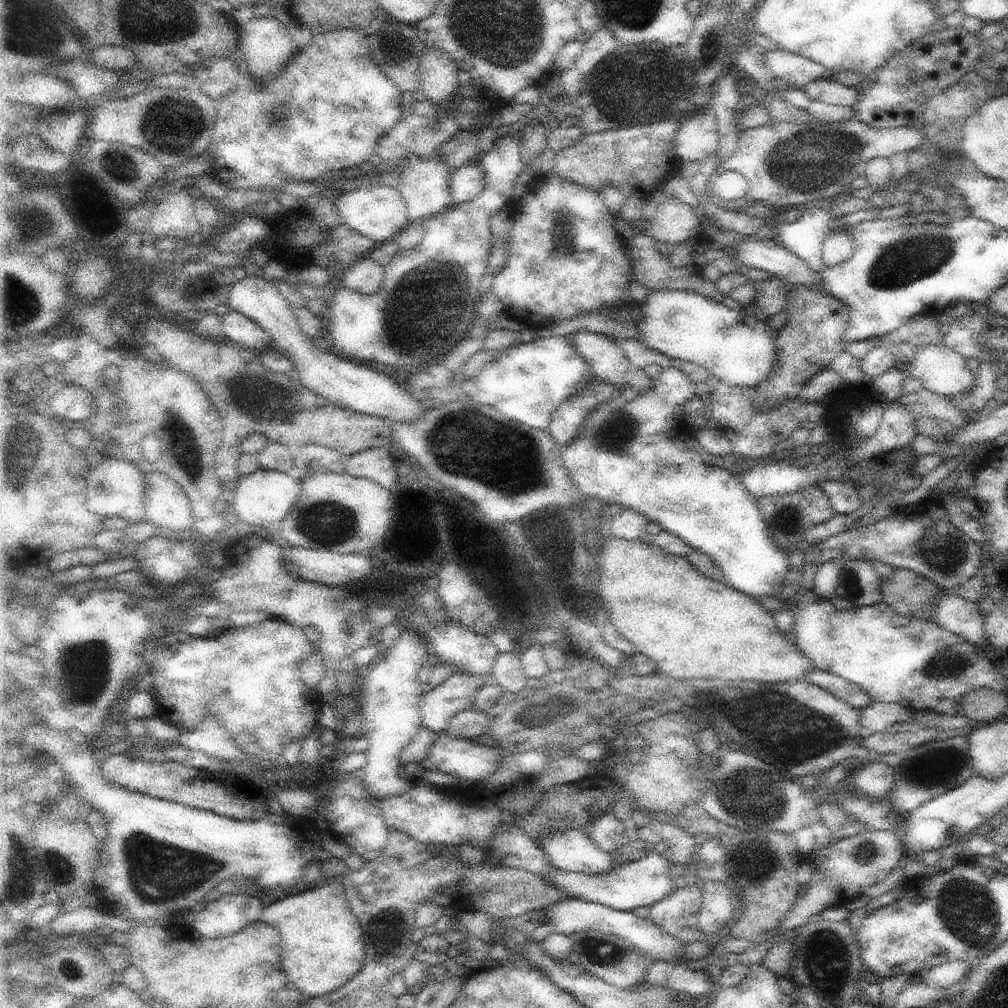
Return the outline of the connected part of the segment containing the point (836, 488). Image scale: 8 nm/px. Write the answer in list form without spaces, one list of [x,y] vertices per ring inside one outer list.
[[[828,478],[818,487],[828,495],[835,513],[847,515],[862,505],[858,494],[860,488],[849,478],[842,481]]]

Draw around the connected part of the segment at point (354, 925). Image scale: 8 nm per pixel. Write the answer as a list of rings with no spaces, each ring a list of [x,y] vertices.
[[[339,876],[312,890],[276,900],[263,908],[260,919],[281,934],[282,968],[307,998],[338,990],[366,962],[363,928],[350,908]]]

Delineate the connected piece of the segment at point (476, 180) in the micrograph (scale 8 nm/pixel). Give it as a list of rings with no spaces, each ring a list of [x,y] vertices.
[[[477,161],[457,168],[452,171],[449,180],[452,204],[465,203],[476,198],[484,185],[484,171]]]

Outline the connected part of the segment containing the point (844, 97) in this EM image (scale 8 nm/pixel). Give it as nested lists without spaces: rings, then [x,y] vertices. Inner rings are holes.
[[[826,77],[814,79],[801,90],[805,91],[812,101],[822,101],[829,105],[842,105],[853,109],[855,104],[858,104],[862,93],[862,88],[848,87]]]

